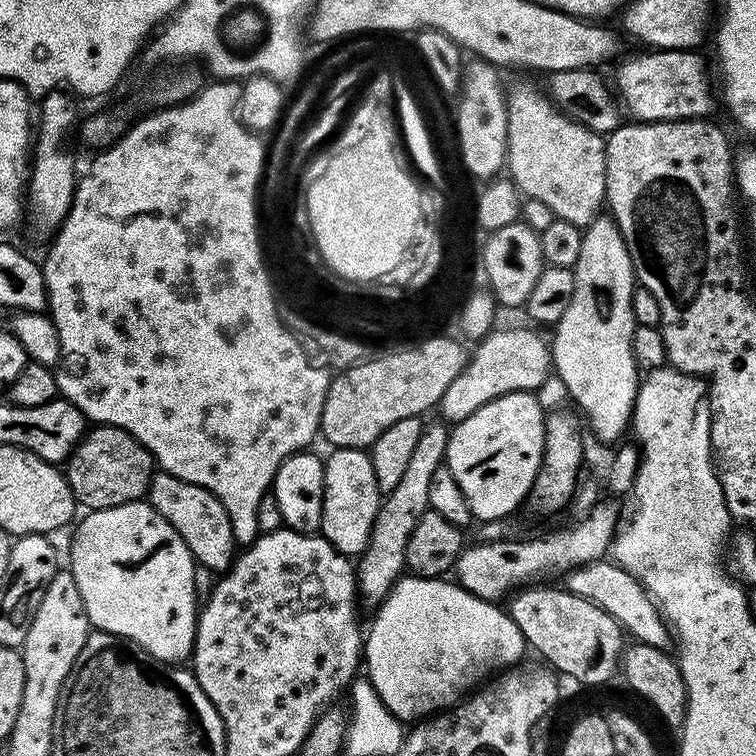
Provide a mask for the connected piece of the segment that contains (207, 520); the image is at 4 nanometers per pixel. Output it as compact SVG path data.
M155 471L146 495L147 503L151 504L174 530L178 530L178 538L186 542L193 560L197 565L209 568L217 574L224 574L233 565L238 556L238 545L234 538L234 530L230 526L228 512L222 502L210 490L197 484L184 482L169 472Z

